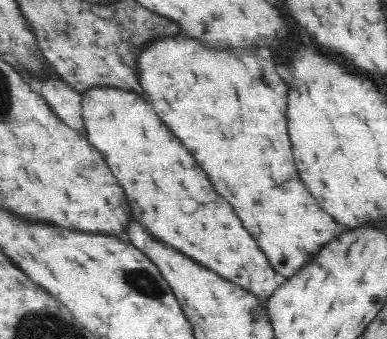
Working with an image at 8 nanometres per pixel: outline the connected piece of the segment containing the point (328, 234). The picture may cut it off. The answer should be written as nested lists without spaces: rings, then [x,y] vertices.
[[[178,35],[178,41],[164,41],[164,45],[154,45],[152,51],[144,53],[144,89],[148,93],[148,101],[152,101],[152,107],[156,109],[156,113],[162,117],[162,121],[170,127],[170,131],[180,139],[180,143],[192,153],[192,157],[202,163],[200,167],[208,173],[212,185],[216,187],[216,191],[220,193],[222,199],[226,199],[234,211],[238,213],[238,217],[242,219],[244,227],[250,231],[250,235],[258,241],[260,249],[266,253],[266,257],[270,259],[270,263],[274,265],[274,269],[278,271],[278,275],[290,279],[294,275],[298,275],[306,263],[312,265],[316,263],[318,253],[328,247],[332,241],[336,241],[340,237],[338,225],[336,221],[322,211],[322,207],[316,203],[316,199],[312,197],[312,193],[308,191],[308,187],[300,181],[298,173],[296,173],[296,165],[294,165],[294,155],[292,155],[292,143],[290,143],[290,133],[288,133],[288,87],[286,83],[278,77],[276,67],[270,61],[264,61],[260,57],[224,57],[224,53],[204,53],[204,49],[196,49],[196,45],[188,45],[188,41],[184,41]]]

